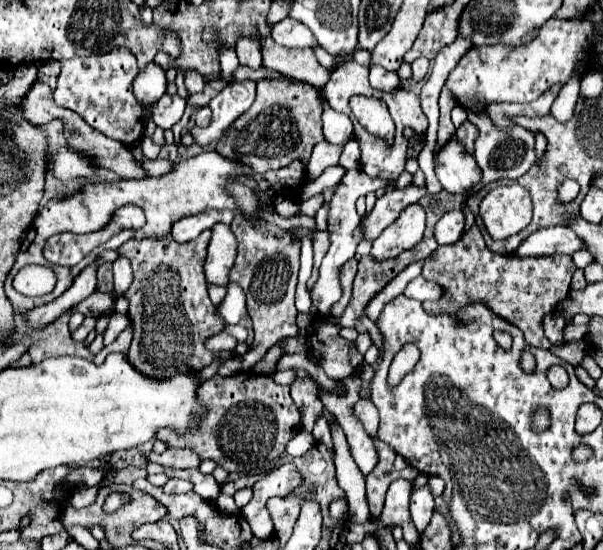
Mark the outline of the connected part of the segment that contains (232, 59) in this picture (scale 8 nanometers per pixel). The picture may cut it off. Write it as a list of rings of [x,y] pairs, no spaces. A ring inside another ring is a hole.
[[[223,47],[223,49],[221,49],[221,59],[219,59],[219,61],[221,61],[221,73],[223,73],[223,79],[225,79],[225,81],[233,81],[233,73],[235,73],[235,69],[239,67],[235,49]]]

